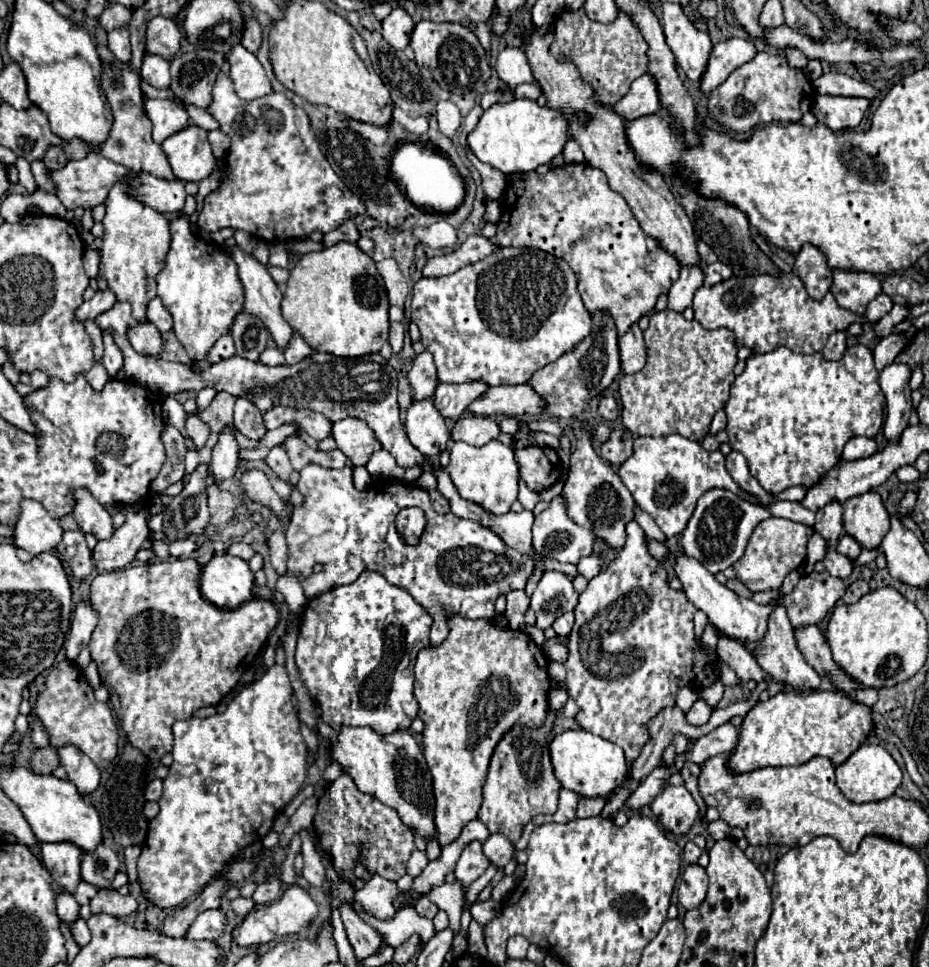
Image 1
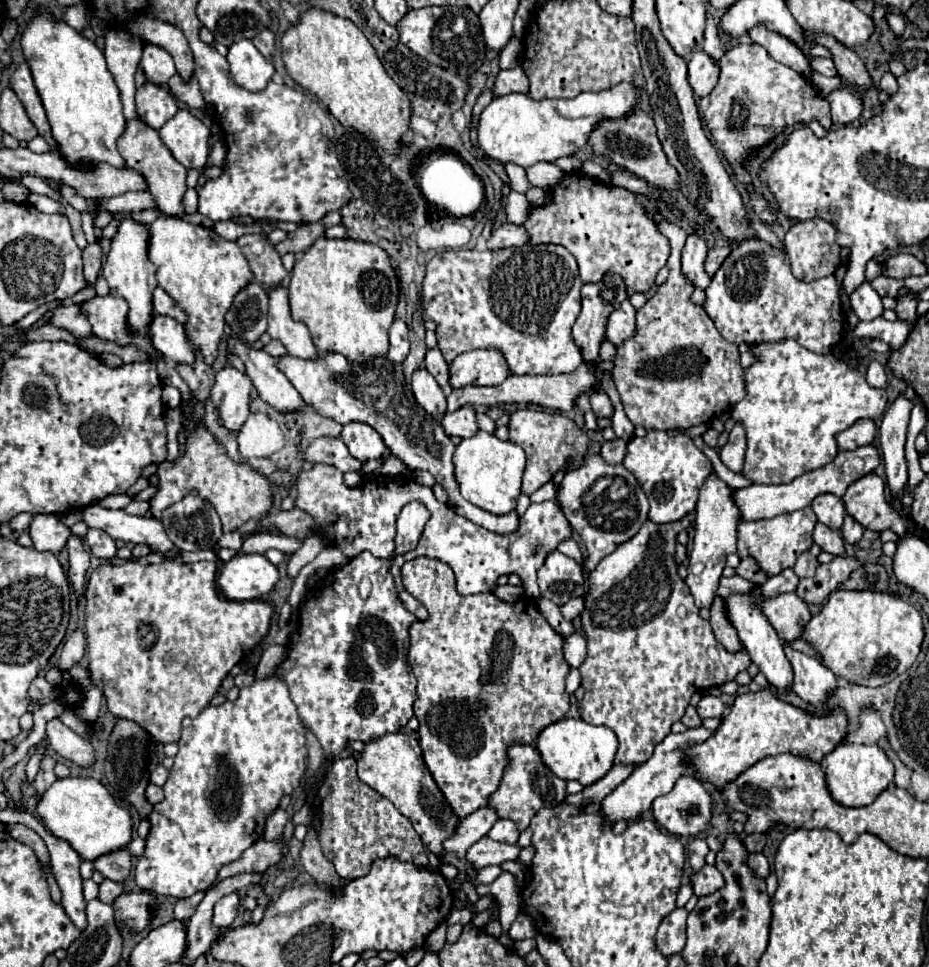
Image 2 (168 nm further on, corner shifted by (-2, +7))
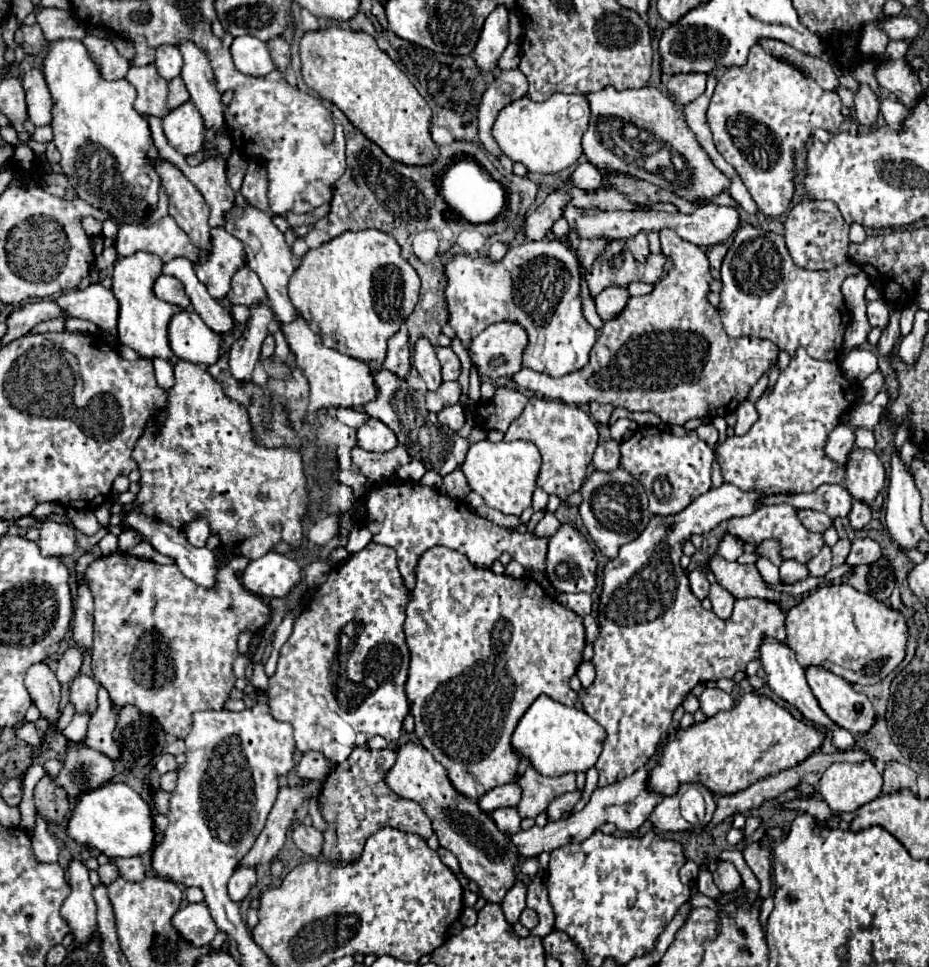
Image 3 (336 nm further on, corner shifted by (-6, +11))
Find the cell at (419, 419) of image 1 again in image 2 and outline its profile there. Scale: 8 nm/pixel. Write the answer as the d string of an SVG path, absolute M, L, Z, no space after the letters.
M426 368L414 370L414 374L412 374L412 392L414 392L414 398L418 400L418 404L422 404L422 408L426 412L430 412L430 416L434 416L434 418L444 416L446 396L444 396L442 388L438 386L438 382L434 380L434 376Z

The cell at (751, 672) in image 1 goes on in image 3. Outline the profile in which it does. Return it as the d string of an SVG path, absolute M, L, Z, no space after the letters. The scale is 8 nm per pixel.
M712 584L708 598L712 600L712 612L714 612L718 618L728 620L728 618L732 616L732 608L734 608L736 598L734 598L728 590L724 590L720 584Z

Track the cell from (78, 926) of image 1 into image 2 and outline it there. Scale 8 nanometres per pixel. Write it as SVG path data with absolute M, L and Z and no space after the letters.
M50 832L42 834L52 862L52 872L62 890L62 906L68 918L74 922L78 930L86 928L86 900L82 896L82 878L80 878L80 856L66 842Z

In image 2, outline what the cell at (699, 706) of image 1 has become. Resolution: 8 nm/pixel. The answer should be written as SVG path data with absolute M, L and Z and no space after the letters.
M704 694L702 700L698 702L696 710L698 710L700 718L720 718L724 714L724 702L716 696Z

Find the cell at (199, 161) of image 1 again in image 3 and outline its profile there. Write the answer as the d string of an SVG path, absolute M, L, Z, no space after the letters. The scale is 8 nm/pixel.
M192 102L170 110L162 118L162 128L168 144L182 156L202 152L202 136L206 136L206 128L202 128L202 116Z

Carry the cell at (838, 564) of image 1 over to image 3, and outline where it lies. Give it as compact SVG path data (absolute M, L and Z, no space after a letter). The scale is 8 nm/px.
M800 510L800 520L802 524L810 530L810 532L820 532L824 534L830 526L832 526L832 518L822 514L822 512L814 512L814 510Z

